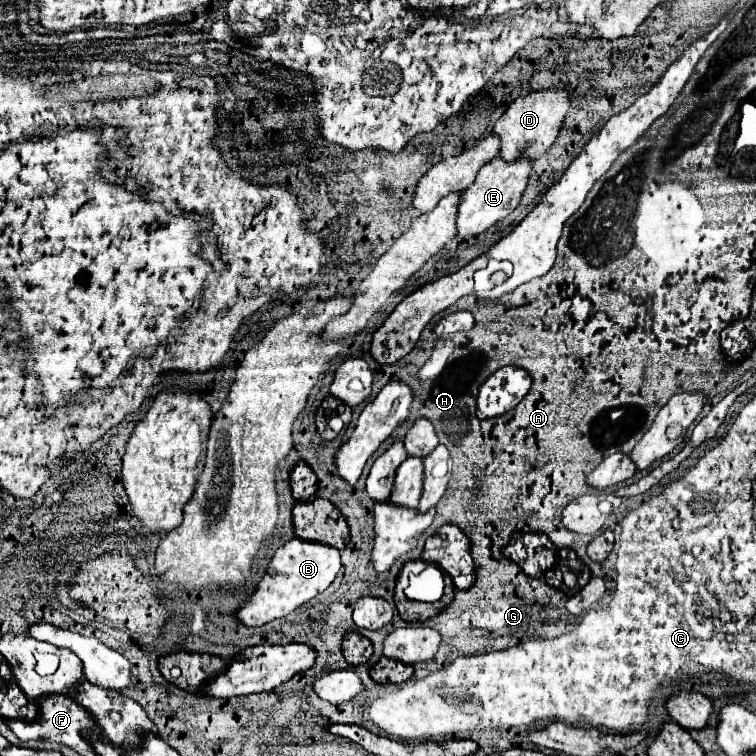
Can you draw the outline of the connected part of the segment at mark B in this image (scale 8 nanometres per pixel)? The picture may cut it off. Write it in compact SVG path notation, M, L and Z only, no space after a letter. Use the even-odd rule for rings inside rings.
M294 538L274 552L254 594L234 610L234 616L238 622L242 622L248 628L262 626L276 618L284 618L286 614L296 610L300 604L312 600L316 594L324 592L336 578L338 570L340 570L338 548Z

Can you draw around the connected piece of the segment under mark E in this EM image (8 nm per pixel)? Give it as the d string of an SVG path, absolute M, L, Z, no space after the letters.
M522 154L514 162L504 162L500 156L496 156L494 160L484 164L478 170L474 184L466 190L466 194L462 194L462 202L458 208L460 210L458 212L458 238L464 238L464 240L474 238L486 232L490 226L494 226L502 218L506 218L520 204L520 198L528 184L530 174L532 174L532 158L528 158L526 154Z

